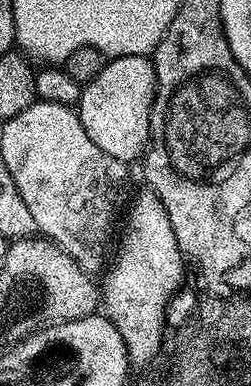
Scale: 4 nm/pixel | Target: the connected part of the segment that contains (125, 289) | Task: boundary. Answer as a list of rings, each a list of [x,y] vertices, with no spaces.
[[[142,191],[129,209],[129,222],[125,225],[125,234],[121,237],[121,250],[117,253],[117,262],[108,270],[109,279],[103,283],[103,313],[113,322],[113,326],[123,335],[125,350],[134,366],[145,365],[156,355],[161,345],[161,335],[167,330],[166,307],[170,297],[182,288],[181,261],[183,254],[166,212],[153,193]]]

